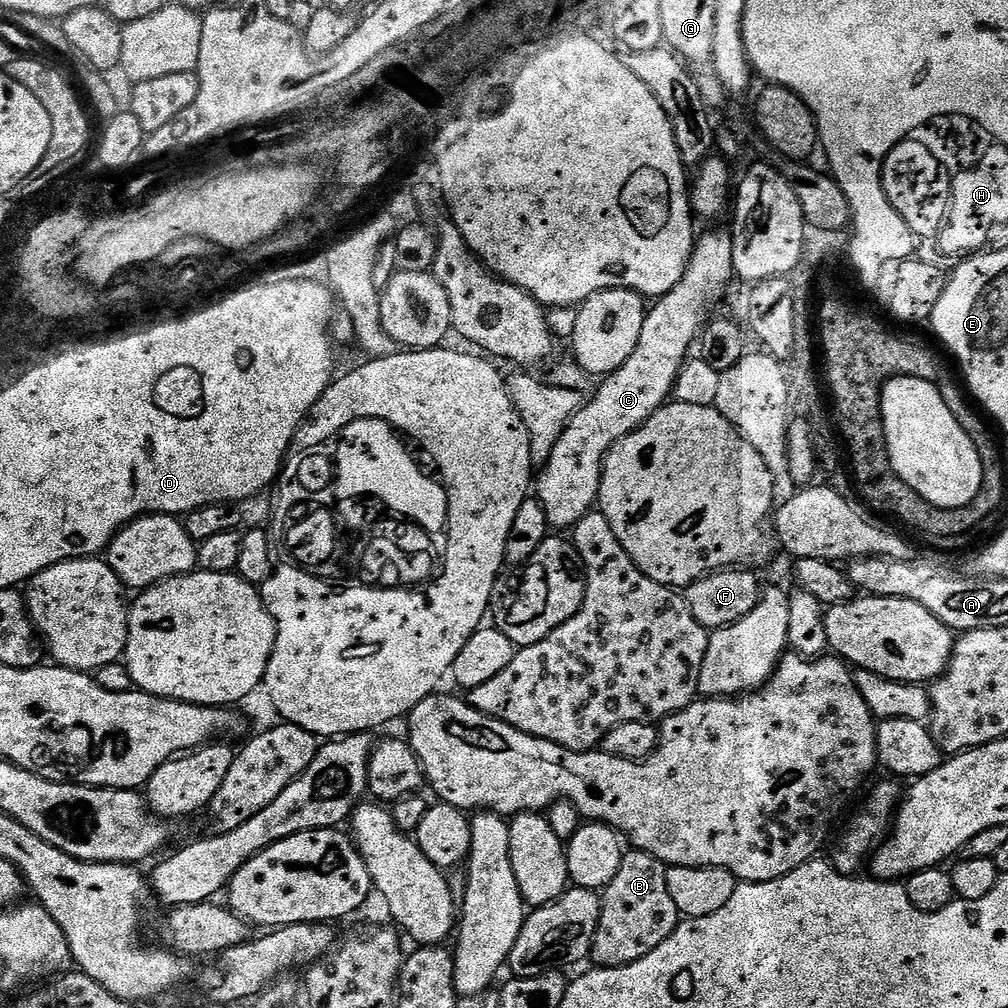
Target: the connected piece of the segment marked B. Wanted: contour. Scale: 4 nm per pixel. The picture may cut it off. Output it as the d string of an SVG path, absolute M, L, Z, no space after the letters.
M639 850L625 851L622 866L618 866L618 874L614 874L614 882L603 889L600 901L600 921L592 943L593 965L601 968L621 968L630 962L638 962L650 954L650 950L658 950L682 919L678 906L674 906L674 898L670 898L670 886L666 886L666 874L669 865L663 864L658 858Z

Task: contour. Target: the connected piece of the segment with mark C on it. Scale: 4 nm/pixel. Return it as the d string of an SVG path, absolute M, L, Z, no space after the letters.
M727 231L724 232L708 232L704 237L695 241L692 249L692 257L688 263L688 269L686 274L682 278L682 282L678 282L678 286L674 286L674 290L670 290L665 296L659 297L655 301L656 304L647 309L644 313L644 321L642 322L642 338L638 338L638 346L634 346L634 354L630 354L630 358L626 358L626 362L618 371L613 373L611 376L605 379L604 384L601 385L595 393L590 396L590 399L583 405L579 411L572 416L572 420L569 421L564 433L560 436L557 441L553 452L546 463L543 465L544 468L539 469L538 479L534 484L534 492L538 497L540 504L546 510L546 516L548 518L549 525L556 530L564 530L560 528L568 528L568 530L575 529L576 523L583 518L588 512L593 511L594 505L597 503L600 494L600 476L604 473L604 457L608 455L608 451L619 442L622 438L626 438L626 434L630 434L634 430L638 430L645 422L659 410L664 407L665 404L669 403L670 397L673 395L676 387L676 380L679 378L680 372L683 370L686 363L688 363L690 357L688 351L690 350L691 343L698 339L703 333L706 325L713 319L714 313L712 311L716 308L716 303L723 298L728 292L728 287L731 286L732 280L734 281L734 262L732 261L732 237Z

